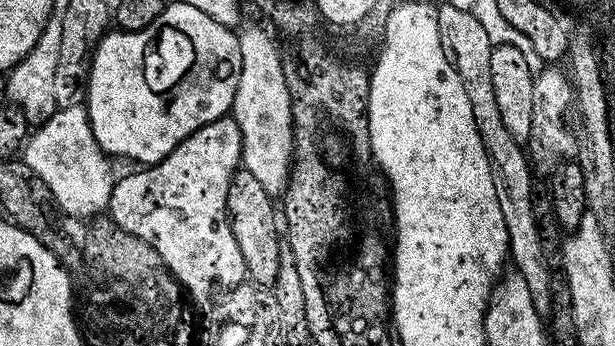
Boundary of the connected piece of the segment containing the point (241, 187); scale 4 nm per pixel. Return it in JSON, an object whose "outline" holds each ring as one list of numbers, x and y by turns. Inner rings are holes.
{"outline":[[243,166,234,172,227,186,227,202,225,212,229,215,231,234,235,234,235,243,239,245,239,254,243,254,245,275,253,284,272,286,279,269,279,252,283,236,277,233,279,228,279,212,273,209,274,197,269,191]]}

